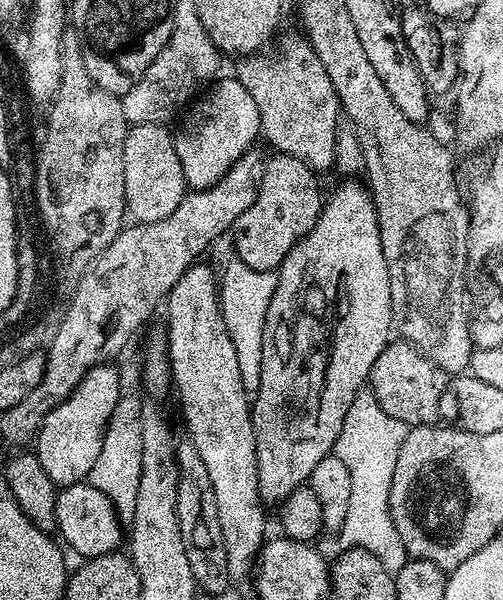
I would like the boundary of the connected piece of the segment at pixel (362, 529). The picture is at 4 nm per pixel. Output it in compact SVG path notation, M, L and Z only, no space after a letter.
M363 389L348 408L348 417L344 417L340 437L333 449L333 454L344 461L352 476L352 502L348 505L348 517L344 517L342 530L336 535L339 548L364 549L391 573L398 572L408 558L404 541L400 541L400 533L396 533L396 525L390 516L392 473L396 473L396 453L400 453L407 430L406 424L396 421L396 417L388 417L370 390Z

